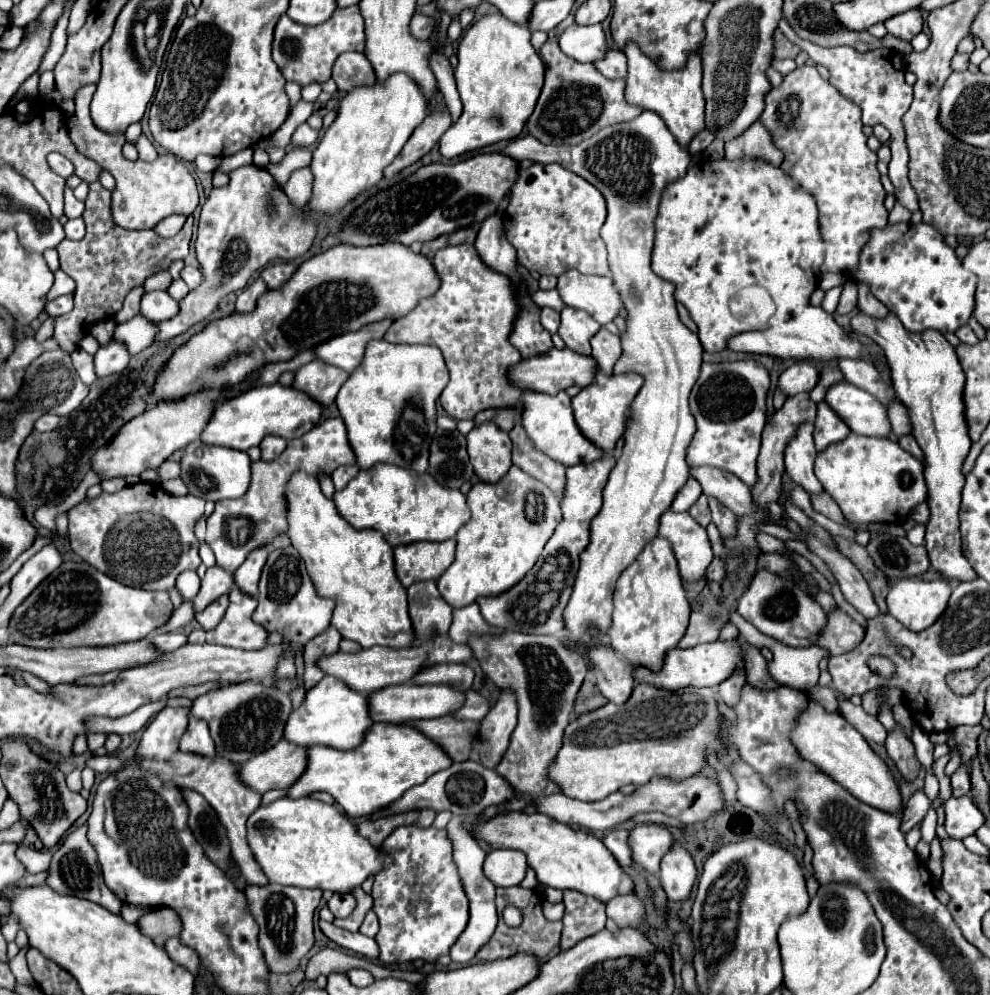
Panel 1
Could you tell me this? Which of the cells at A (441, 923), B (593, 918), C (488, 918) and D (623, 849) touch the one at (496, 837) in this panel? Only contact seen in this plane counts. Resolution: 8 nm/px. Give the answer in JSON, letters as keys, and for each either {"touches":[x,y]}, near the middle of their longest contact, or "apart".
{"A":"apart","B":{"touches":[586,894]},"C":{"touches":[469,832]},"D":{"touches":[610,852]}}

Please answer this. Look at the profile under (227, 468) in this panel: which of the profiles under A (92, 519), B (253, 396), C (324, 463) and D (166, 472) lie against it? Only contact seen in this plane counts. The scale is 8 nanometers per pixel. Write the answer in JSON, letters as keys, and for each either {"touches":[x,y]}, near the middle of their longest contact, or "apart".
{"A":{"touches":[197,496]},"B":{"touches":[225,446]},"C":{"touches":[246,491]},"D":{"touches":[180,469]}}

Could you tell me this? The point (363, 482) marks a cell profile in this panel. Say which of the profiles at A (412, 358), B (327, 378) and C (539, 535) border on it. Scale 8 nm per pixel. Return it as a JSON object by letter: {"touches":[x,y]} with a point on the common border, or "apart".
{"A":{"touches":[397,465]},"B":"apart","C":{"touches":[470,517]}}

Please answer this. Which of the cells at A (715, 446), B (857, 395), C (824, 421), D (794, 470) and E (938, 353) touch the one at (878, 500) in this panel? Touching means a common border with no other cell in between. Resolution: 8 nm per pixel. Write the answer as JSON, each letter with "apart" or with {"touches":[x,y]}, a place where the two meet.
{"A":"apart","B":{"touches":[869,436]},"C":{"touches":[835,442]},"D":{"touches":[816,475]},"E":{"touches":[924,481]}}

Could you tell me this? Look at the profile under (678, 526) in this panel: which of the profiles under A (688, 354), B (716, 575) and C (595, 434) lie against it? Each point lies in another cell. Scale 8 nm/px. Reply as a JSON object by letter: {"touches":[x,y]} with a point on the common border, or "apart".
{"A":{"touches":[660,519]},"B":{"touches":[707,568]},"C":"apart"}

